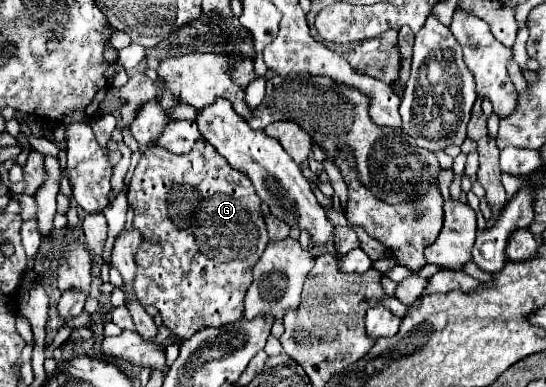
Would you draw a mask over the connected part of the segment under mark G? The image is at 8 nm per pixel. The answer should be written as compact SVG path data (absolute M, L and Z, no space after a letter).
M205 140L195 142L189 154L173 154L163 146L143 150L131 178L127 200L133 200L133 228L143 236L137 250L135 292L143 306L151 304L163 316L163 324L181 340L205 326L225 326L241 320L243 298L253 280L253 266L269 244L261 214L261 200L251 180L229 166L229 162Z

